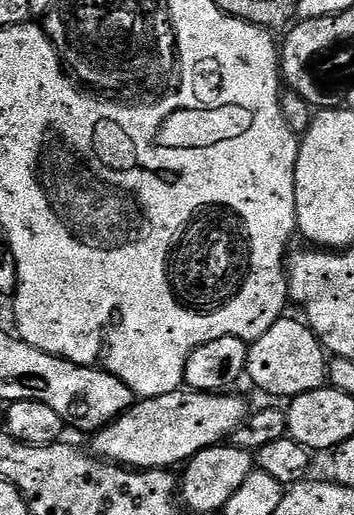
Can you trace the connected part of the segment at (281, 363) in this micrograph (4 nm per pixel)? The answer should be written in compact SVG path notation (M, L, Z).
M284 315L279 318L277 323L273 323L273 327L269 327L269 331L265 331L265 335L261 335L248 344L246 380L248 382L251 380L261 392L268 393L271 397L290 399L297 395L305 395L309 391L317 391L328 384L328 354L325 352L319 338L316 337L315 332L311 330L311 326L302 320L299 321L294 321L290 315Z

